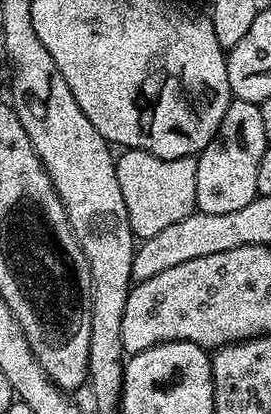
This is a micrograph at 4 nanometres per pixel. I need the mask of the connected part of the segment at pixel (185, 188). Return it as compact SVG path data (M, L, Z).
M124 149L115 159L115 171L136 239L157 236L157 232L169 228L169 224L177 224L177 220L196 213L197 157L165 160L144 150Z

